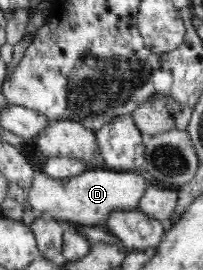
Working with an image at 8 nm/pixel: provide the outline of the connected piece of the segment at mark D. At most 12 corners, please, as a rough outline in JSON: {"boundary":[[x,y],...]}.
{"boundary":[[88,169],[36,172],[27,203],[38,217],[102,225],[138,210],[150,178]]}

